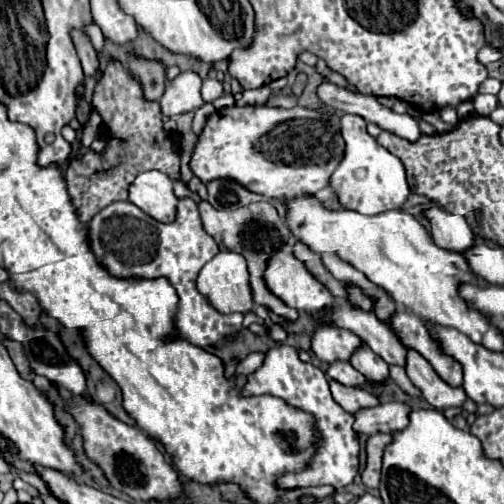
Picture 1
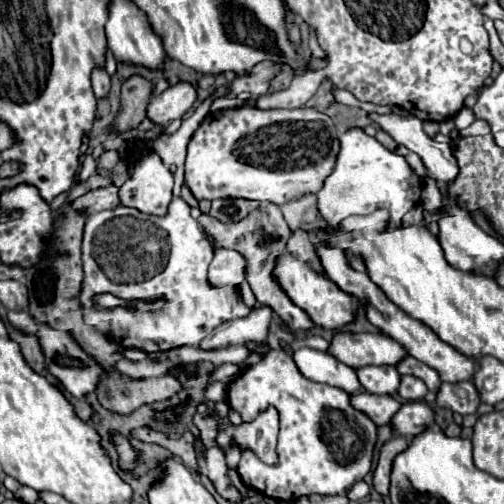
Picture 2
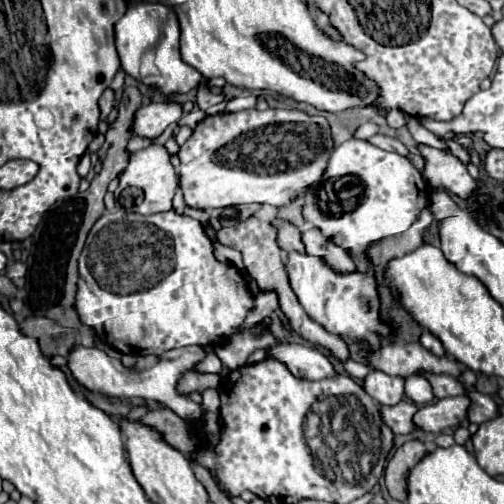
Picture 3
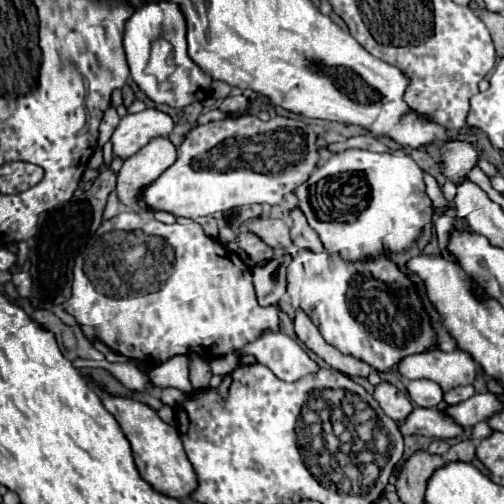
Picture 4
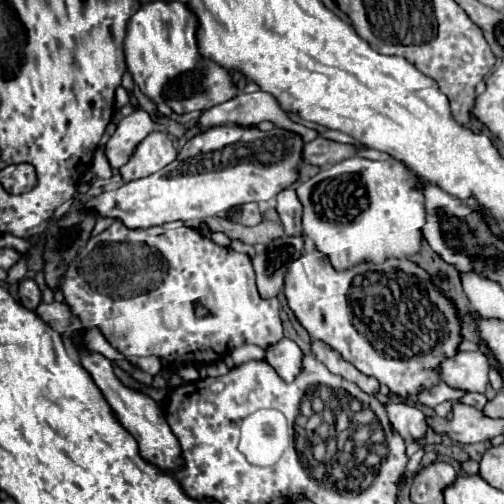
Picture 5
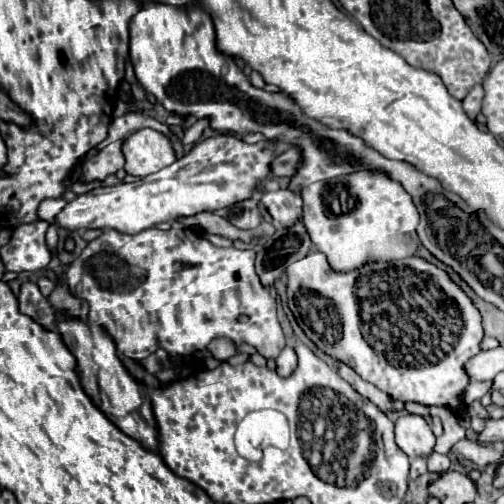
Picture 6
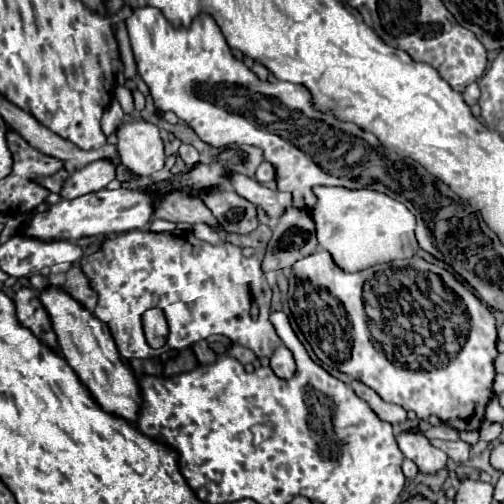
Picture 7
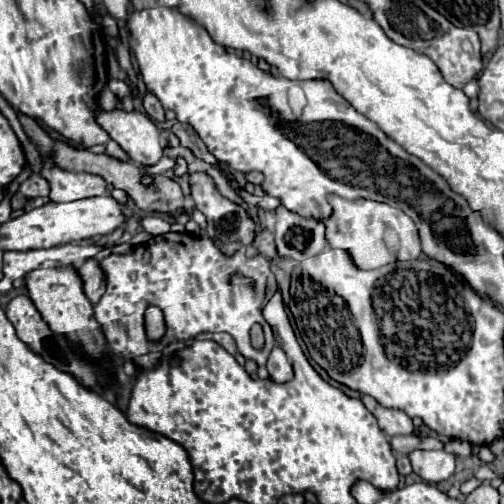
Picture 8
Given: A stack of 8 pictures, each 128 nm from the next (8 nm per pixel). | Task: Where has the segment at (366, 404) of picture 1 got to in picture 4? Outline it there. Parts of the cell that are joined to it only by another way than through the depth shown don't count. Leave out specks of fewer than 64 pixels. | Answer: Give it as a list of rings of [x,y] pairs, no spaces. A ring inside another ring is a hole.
[[[416,406],[398,428],[402,436],[420,434],[420,436],[442,438],[442,440],[460,436],[464,432],[458,424],[452,424],[448,416],[438,412],[438,408],[420,408],[420,406]]]

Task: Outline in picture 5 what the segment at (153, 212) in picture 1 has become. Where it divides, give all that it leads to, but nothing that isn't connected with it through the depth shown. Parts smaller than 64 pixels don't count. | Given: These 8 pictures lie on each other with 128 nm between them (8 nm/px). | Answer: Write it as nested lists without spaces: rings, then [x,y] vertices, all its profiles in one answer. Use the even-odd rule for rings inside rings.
[[[156,130],[156,132],[148,134],[138,144],[138,148],[136,148],[134,156],[130,158],[130,162],[120,168],[122,180],[132,182],[136,178],[150,176],[150,174],[162,170],[164,166],[168,166],[174,158],[176,158],[174,142],[170,140],[170,136],[166,132]]]

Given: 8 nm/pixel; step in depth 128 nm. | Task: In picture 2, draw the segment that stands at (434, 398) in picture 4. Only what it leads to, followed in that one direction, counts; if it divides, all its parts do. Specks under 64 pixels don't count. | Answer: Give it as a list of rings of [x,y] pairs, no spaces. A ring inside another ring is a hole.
[[[402,376],[400,378],[398,394],[402,396],[402,400],[422,400],[426,396],[426,392],[428,392],[428,388],[420,378],[416,378],[416,376]]]

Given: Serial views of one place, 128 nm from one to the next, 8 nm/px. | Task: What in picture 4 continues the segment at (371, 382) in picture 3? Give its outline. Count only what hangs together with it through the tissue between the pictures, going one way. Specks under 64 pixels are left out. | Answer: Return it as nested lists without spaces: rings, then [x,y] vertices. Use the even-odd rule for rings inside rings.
[[[380,382],[374,388],[374,400],[380,404],[380,408],[394,420],[400,424],[400,420],[404,420],[404,416],[408,416],[408,412],[412,412],[412,402],[390,382]]]

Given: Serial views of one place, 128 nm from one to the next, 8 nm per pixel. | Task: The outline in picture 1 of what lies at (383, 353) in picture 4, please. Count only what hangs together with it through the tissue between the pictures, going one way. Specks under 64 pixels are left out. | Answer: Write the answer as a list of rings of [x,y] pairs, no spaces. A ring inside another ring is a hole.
[[[282,247],[276,251],[276,254],[268,260],[266,270],[264,270],[264,282],[268,286],[268,290],[278,296],[286,306],[296,308],[296,310],[306,310],[306,312],[318,312],[326,306],[330,306],[334,302],[334,296],[328,292],[328,288],[324,288],[308,270],[306,266],[294,258],[292,250],[288,247]]]

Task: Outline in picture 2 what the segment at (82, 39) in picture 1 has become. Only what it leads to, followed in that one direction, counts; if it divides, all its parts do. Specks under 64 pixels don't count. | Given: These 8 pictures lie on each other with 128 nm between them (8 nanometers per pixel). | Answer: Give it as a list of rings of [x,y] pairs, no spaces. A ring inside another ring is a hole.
[[[94,68],[90,78],[92,78],[96,98],[104,98],[108,94],[108,90],[110,90],[110,76],[106,74],[106,70],[104,68]]]

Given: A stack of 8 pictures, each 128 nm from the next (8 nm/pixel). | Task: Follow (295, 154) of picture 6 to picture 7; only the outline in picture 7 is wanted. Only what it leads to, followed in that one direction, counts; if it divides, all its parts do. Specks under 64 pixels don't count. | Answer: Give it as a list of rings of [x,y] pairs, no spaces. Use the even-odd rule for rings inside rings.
[[[262,162],[262,164],[258,166],[258,170],[256,170],[256,180],[262,182],[262,184],[266,184],[266,182],[270,182],[270,180],[274,180],[274,178],[276,178],[274,166],[272,166],[270,162]]]

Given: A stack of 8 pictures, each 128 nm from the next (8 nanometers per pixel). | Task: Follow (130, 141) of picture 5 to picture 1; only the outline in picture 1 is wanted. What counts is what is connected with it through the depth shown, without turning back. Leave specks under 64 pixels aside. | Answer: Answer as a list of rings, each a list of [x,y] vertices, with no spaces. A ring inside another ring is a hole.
[[[180,72],[172,82],[166,84],[166,92],[160,98],[160,108],[164,116],[176,116],[200,108],[202,78],[196,72]]]

